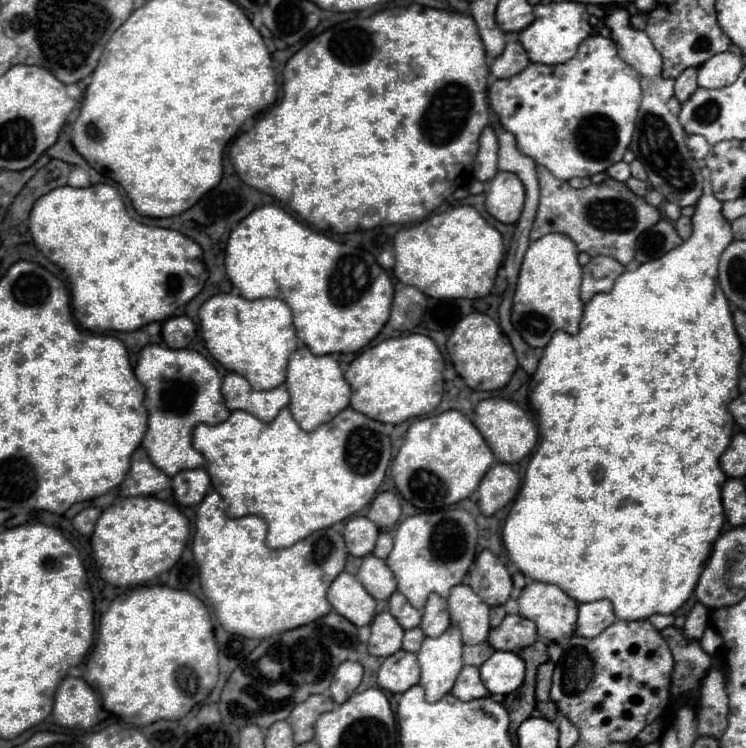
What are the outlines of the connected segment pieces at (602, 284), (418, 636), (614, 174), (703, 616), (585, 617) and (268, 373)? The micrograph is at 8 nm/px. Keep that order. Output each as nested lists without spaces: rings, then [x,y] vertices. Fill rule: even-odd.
[[[592,257],[588,265],[584,265],[584,275],[582,275],[582,287],[580,287],[580,299],[588,303],[592,295],[596,293],[606,293],[612,289],[614,281],[618,275],[626,271],[624,265],[620,265],[612,257]]]
[[[414,627],[414,629],[410,629],[410,631],[404,633],[404,645],[402,645],[402,649],[416,653],[416,651],[420,649],[422,641],[424,641],[424,633],[422,633],[422,629],[420,629],[420,627]]]
[[[618,161],[618,163],[610,165],[606,173],[608,173],[612,179],[616,179],[616,181],[628,181],[628,179],[630,179],[630,165],[624,163],[624,161]]]
[[[696,603],[694,609],[692,609],[692,613],[686,619],[684,633],[688,635],[688,639],[700,639],[706,627],[708,627],[708,607]]]
[[[600,599],[600,601],[592,601],[592,603],[582,603],[580,613],[578,613],[576,635],[598,637],[598,633],[602,633],[602,629],[610,627],[614,621],[616,621],[616,617],[614,617],[614,609],[612,609],[610,601]]]
[[[220,293],[220,295],[210,297],[202,305],[198,315],[200,315],[198,322],[204,343],[206,343],[206,349],[220,365],[224,365],[228,371],[234,371],[234,373],[240,373],[242,377],[246,377],[250,381],[250,385],[258,391],[274,389],[274,387],[284,383],[286,363],[288,363],[290,353],[294,353],[294,349],[298,349],[298,337],[296,337],[296,331],[294,331],[294,325],[292,325],[292,311],[282,299],[248,301],[240,295]]]

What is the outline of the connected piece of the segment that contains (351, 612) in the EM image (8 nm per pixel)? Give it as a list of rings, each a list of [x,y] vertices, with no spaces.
[[[346,571],[340,573],[330,585],[328,601],[338,615],[346,617],[356,627],[370,625],[370,621],[376,615],[374,597],[370,597],[370,593],[362,589],[362,583]]]

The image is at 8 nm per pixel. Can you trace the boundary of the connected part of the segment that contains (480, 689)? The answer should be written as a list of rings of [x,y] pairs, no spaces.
[[[464,667],[462,673],[456,679],[456,685],[452,687],[452,695],[462,701],[472,701],[480,697],[488,697],[488,689],[482,685],[478,667]]]

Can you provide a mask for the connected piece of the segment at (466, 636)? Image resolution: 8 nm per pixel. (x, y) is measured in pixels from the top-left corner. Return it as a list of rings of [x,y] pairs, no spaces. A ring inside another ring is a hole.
[[[456,585],[450,591],[448,611],[452,625],[462,631],[464,645],[478,645],[488,639],[490,607],[468,585]]]

